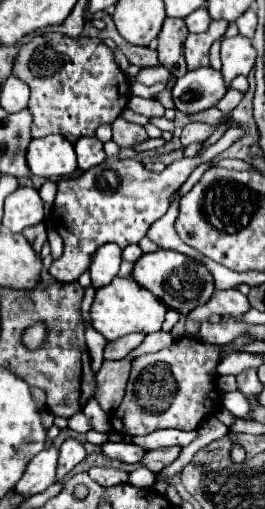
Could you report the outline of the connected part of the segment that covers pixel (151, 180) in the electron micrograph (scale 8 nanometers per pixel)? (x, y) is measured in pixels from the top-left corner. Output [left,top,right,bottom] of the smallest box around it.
[49,129,245,283]

